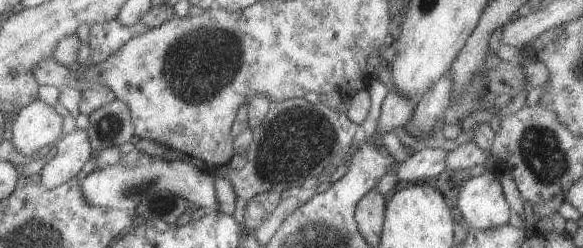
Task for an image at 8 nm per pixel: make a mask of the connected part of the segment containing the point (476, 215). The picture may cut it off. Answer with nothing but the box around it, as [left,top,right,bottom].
[456,170,510,230]

